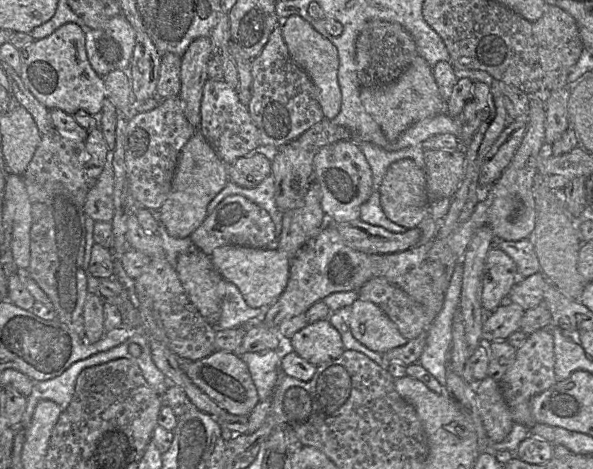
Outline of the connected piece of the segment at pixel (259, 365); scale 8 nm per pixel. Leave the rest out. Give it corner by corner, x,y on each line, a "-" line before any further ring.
282,350
246,352
240,355
247,364
252,380
256,386
260,400
272,399
278,375
282,372

